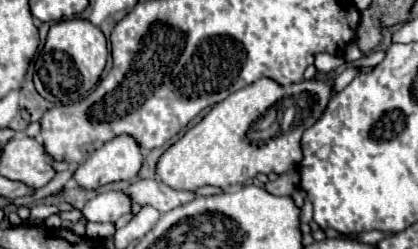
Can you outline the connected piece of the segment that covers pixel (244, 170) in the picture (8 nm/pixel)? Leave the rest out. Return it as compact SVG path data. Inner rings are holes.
M320 74L318 78L308 82L302 80L296 86L280 86L272 82L270 78L260 78L258 82L230 94L226 100L216 104L196 126L192 126L180 140L176 140L158 160L156 164L156 176L166 186L174 190L196 190L200 186L218 186L218 188L230 188L244 184L248 178L254 178L256 174L284 174L294 170L300 164L300 138L302 132L320 118L320 114L326 110L328 102L332 98L330 88L330 74Z

